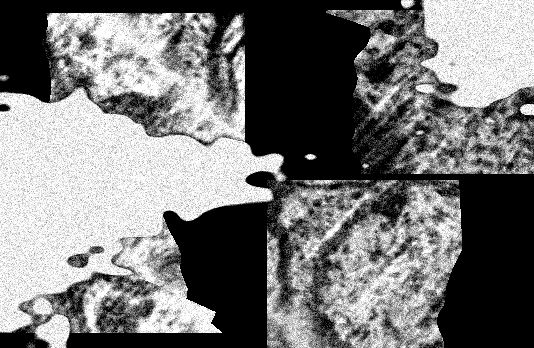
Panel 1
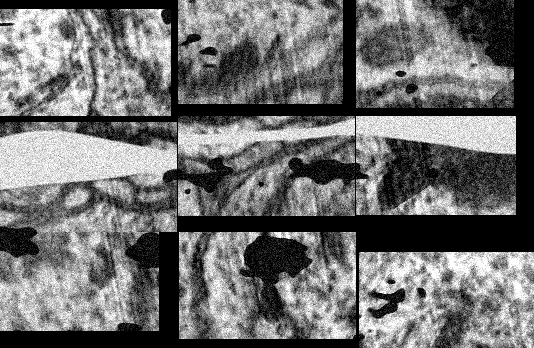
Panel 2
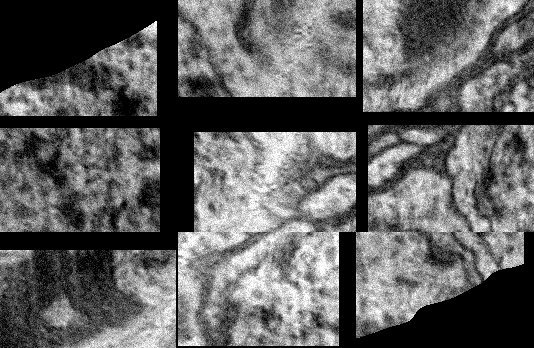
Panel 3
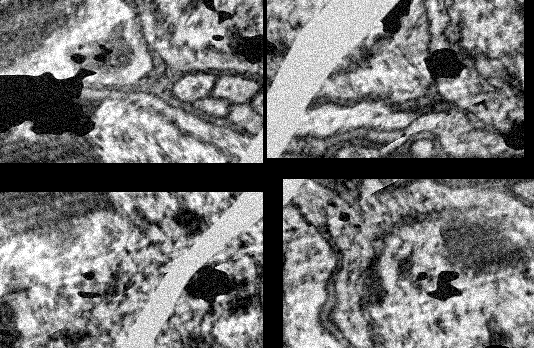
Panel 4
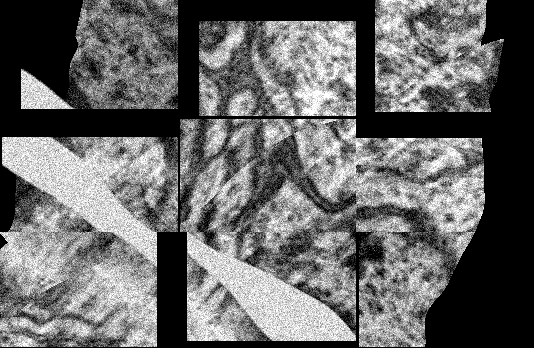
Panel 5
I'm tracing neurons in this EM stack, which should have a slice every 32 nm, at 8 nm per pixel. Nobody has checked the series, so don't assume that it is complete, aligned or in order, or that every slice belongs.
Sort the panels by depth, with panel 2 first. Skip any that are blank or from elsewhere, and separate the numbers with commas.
2, 1, 4, 3, 5

